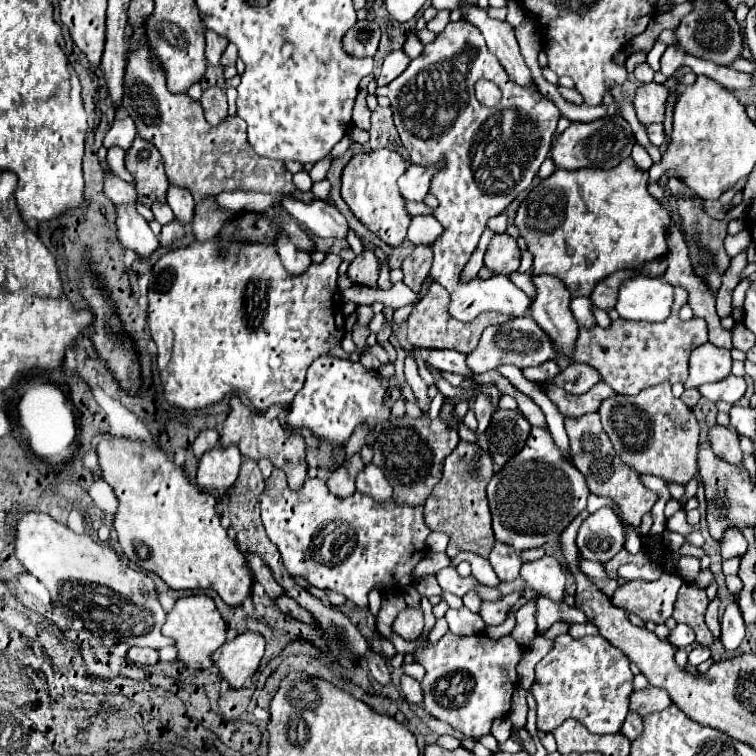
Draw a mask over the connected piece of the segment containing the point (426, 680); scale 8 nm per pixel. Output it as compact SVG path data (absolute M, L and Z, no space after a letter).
M444 634L436 644L420 648L414 654L414 660L426 670L422 678L422 708L432 718L450 724L466 738L490 734L492 722L510 712L510 700L518 686L516 664L520 662L522 654L522 646L512 636L492 640L486 634Z

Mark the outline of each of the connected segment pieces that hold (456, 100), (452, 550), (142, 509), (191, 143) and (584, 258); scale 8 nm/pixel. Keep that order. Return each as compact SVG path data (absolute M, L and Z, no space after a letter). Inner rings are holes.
M466 20L450 22L396 80L378 86L376 94L390 98L394 124L412 164L434 164L446 158L446 168L440 170L430 184L430 192L440 202L432 216L438 218L444 228L432 244L434 262L430 278L442 284L452 296L448 306L450 316L460 322L470 322L490 310L526 316L532 300L518 290L508 276L462 282L460 274L476 250L488 220L502 214L510 202L530 186L542 162L548 158L560 118L558 106L542 96L536 86L523 88L511 81L498 58L488 52L480 30ZM480 78L488 78L500 86L502 99L498 108L478 104L474 84ZM520 92L528 93L528 102L514 95ZM494 114L502 114L500 120L494 120Z
M464 440L458 442L456 450L446 458L444 462L444 476L434 486L432 494L428 496L424 504L424 516L432 530L446 532L450 536L450 544L446 554L452 558L462 550L474 552L482 558L488 558L492 546L494 546L494 532L492 532L492 518L488 510L488 498L486 498L486 484L490 482L494 470L492 470L492 458L488 452L484 452L478 444L468 444Z
M110 436L110 438L104 438L98 446L96 446L96 452L98 452L98 460L100 460L100 470L102 470L102 478L112 486L112 490L116 492L116 498L118 498L118 512L114 516L114 530L118 532L118 542L120 542L120 548L122 552L128 556L130 562L138 564L140 568L148 570L148 572L154 572L158 574L170 588L174 590L194 590L194 588L212 588L220 594L220 598L226 602L226 604L242 604L246 600L246 596L250 596L250 590L252 590L252 572L246 564L246 558L244 554L238 550L234 538L228 536L228 530L224 530L220 526L220 514L216 512L216 498L208 492L202 492L198 490L190 480L188 476L184 474L182 468L178 468L170 458L168 454L158 448L156 444L148 444L148 442L136 442L136 440L130 440L130 438L124 438L124 436Z
M140 38L140 44L136 50L130 52L128 56L128 64L126 64L126 74L124 74L124 100L122 104L126 106L130 118L136 124L138 134L152 142L158 152L164 158L166 164L166 176L172 184L184 186L192 192L194 200L200 202L206 196L216 196L220 192L226 190L254 190L254 192L264 192L264 194L288 194L300 202L314 202L314 192L300 192L294 182L292 182L292 174L286 170L286 166L282 162L272 162L270 158L260 158L252 146L248 146L246 140L246 126L244 120L238 116L228 116L222 124L218 126L210 126L202 114L202 106L198 102L194 102L190 96L186 94L172 94L166 88L166 74L164 68L160 66L160 60L150 52L150 48L146 46L146 38Z
M624 158L624 162L612 170L582 168L570 172L558 168L550 178L542 180L530 190L514 218L520 236L526 240L528 250L534 256L532 274L550 274L560 278L572 298L576 298L590 296L592 288L600 280L618 270L638 270L646 262L666 256L666 230L670 226L670 216L660 206L660 202L648 194L646 186L648 172L638 168L632 158Z

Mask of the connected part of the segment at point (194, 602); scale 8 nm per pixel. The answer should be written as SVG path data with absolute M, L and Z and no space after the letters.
M192 594L192 596L182 596L176 600L176 606L172 608L172 612L168 612L168 620L162 626L162 634L176 640L178 658L190 670L202 670L202 668L210 668L214 664L212 652L218 650L226 642L226 622L220 616L220 612L210 596Z

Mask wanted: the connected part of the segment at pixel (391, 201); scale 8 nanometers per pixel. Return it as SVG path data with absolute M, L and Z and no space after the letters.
M374 150L374 152L358 152L350 158L342 172L342 198L354 212L354 216L372 230L378 238L382 238L390 246L398 246L406 238L406 230L410 226L410 214L404 208L404 198L398 192L396 180L404 174L408 162L392 152L392 150Z

